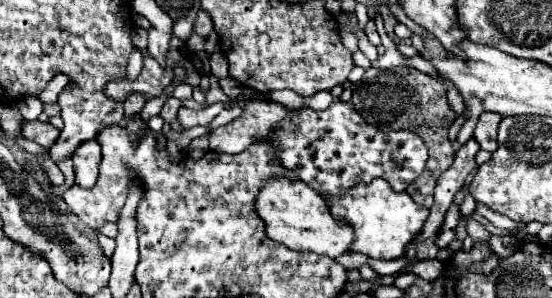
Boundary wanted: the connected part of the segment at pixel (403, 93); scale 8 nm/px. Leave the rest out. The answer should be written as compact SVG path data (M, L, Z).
M368 68L364 78L354 84L352 104L362 114L364 122L370 126L386 132L386 130L410 130L418 134L424 144L430 150L430 158L426 162L426 170L406 188L406 192L424 208L432 206L434 200L434 186L438 176L448 170L448 166L454 162L454 148L448 140L448 128L458 118L456 112L450 108L446 98L446 88L440 80L414 70L414 68L390 68L390 70L378 70Z

